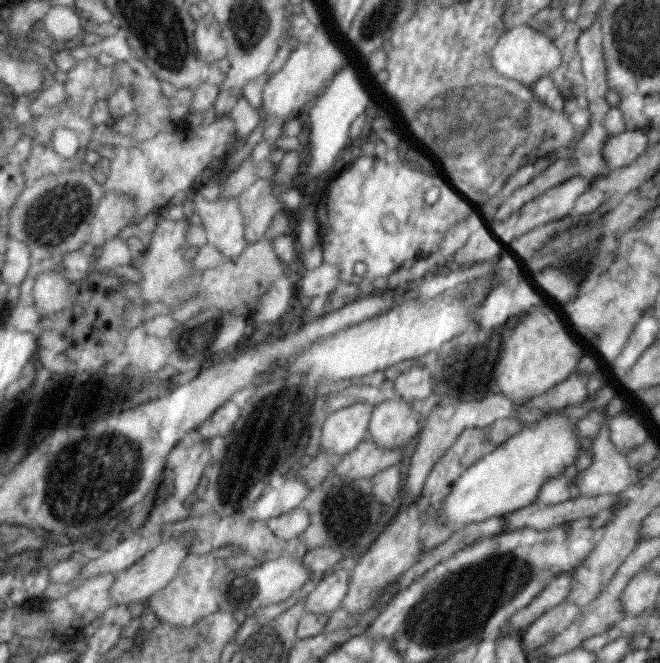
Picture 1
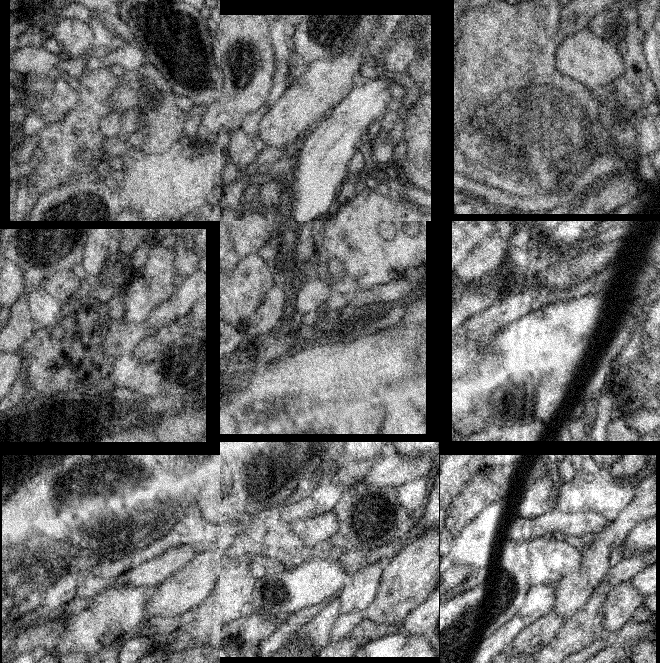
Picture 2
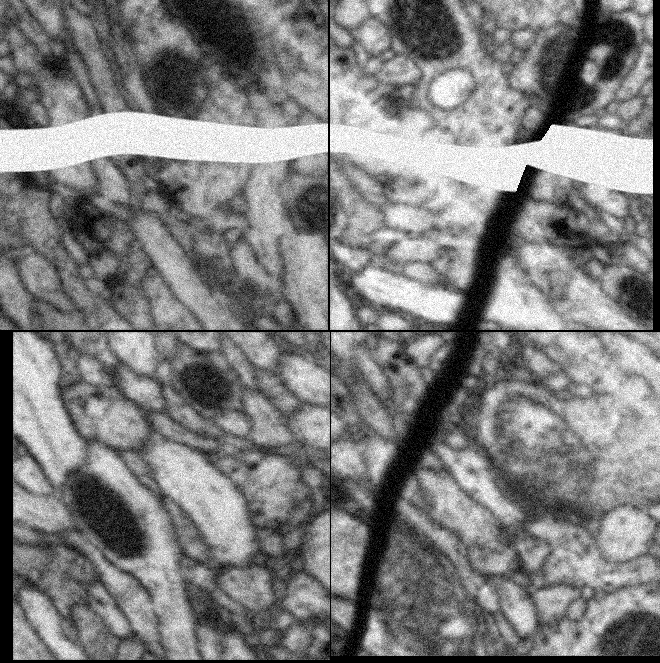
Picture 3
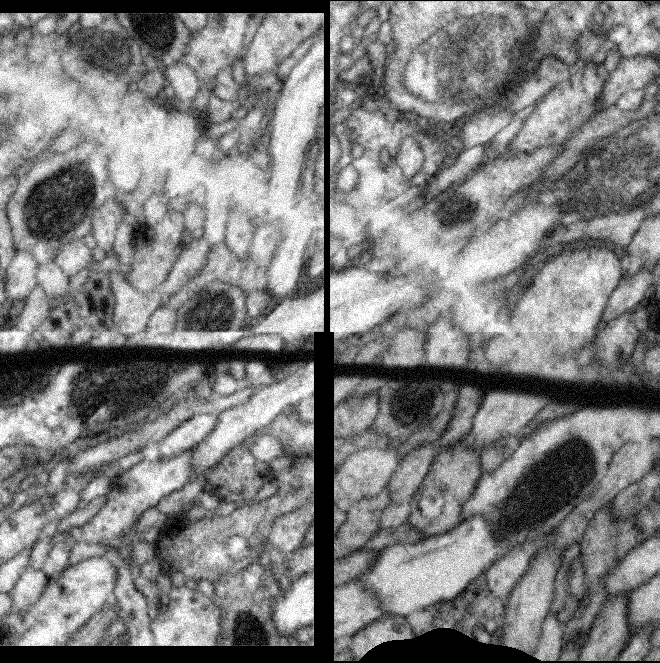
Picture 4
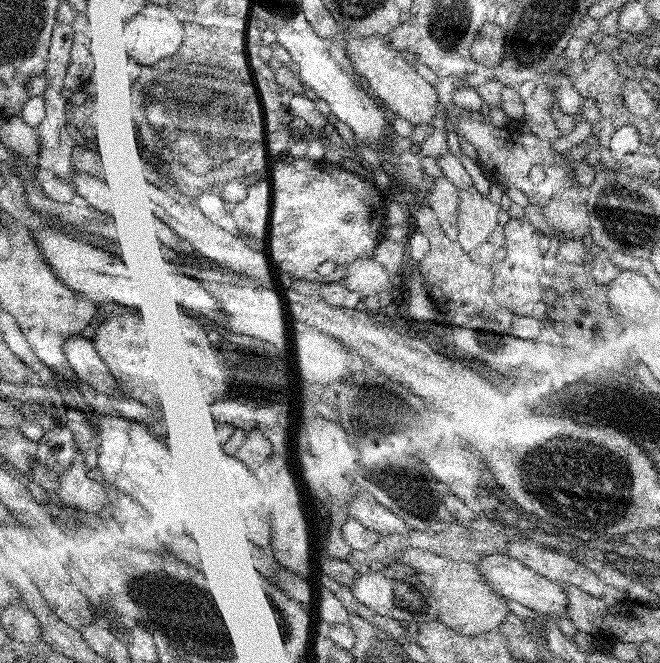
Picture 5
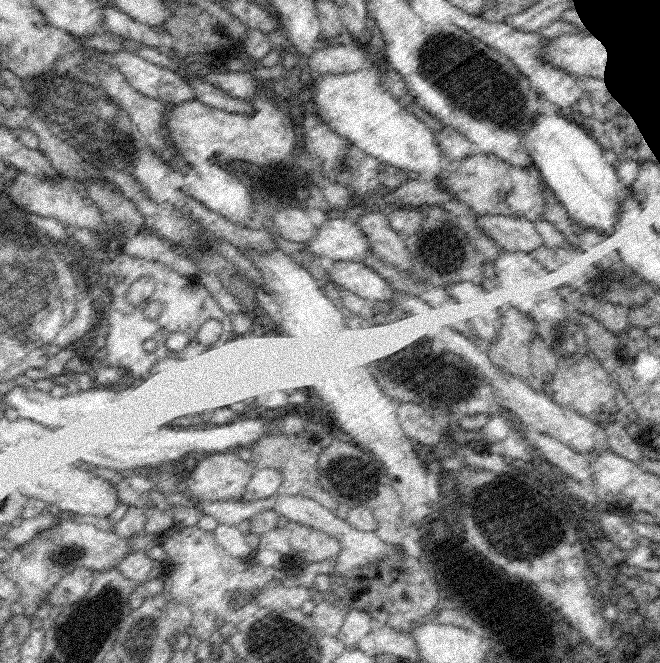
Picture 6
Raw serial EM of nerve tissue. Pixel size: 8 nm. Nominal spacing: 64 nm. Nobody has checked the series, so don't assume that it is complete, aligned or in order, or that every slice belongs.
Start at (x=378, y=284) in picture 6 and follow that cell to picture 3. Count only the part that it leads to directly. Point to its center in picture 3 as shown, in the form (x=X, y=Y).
(x=304, y=378)

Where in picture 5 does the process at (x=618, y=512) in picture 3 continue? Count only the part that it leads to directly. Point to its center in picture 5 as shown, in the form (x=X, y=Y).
(x=153, y=35)

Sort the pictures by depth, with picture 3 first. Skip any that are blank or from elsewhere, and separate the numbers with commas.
3, 4, 6, 2, 1, 5

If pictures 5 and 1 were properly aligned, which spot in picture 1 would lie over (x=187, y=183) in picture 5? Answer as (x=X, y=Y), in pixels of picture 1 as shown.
(x=494, y=199)

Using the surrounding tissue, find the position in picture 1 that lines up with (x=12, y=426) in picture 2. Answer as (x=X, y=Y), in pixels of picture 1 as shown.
(x=21, y=410)

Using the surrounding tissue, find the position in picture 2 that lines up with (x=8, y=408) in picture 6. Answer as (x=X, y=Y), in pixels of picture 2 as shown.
(x=366, y=79)

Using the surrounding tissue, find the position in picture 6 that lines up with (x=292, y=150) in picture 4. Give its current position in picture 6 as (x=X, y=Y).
(x=172, y=442)

